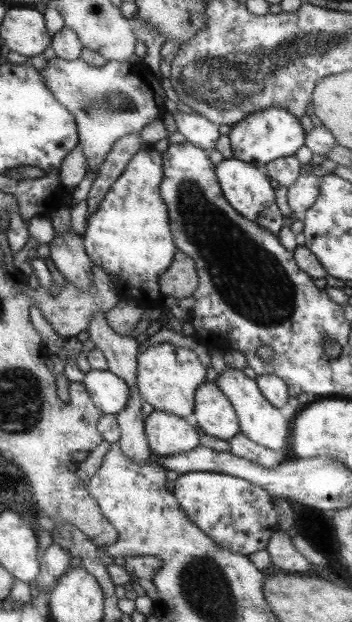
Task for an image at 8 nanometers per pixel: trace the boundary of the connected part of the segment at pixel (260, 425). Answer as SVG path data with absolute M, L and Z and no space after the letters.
M226 365L225 369L215 377L214 384L232 405L238 419L239 432L248 440L254 441L264 448L280 452L288 451L290 420L285 420L279 414L279 410L261 395L253 378L251 379L245 376L242 371Z

